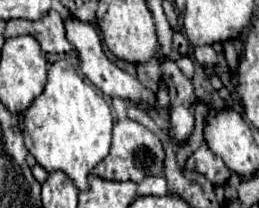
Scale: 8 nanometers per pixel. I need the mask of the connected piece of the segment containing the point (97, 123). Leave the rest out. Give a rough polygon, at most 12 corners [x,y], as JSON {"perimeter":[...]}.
{"perimeter":[[68,61],[48,67],[24,145],[88,189],[108,155],[108,103]]}

